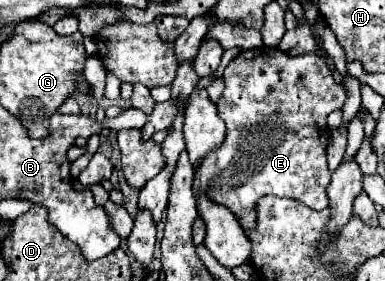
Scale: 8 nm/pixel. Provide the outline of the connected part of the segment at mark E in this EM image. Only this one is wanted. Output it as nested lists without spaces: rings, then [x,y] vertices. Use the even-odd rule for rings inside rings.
[[[260,47],[252,51],[242,51],[224,69],[226,89],[218,101],[218,113],[226,123],[226,141],[214,149],[194,175],[194,195],[208,197],[230,209],[240,227],[256,227],[256,201],[264,195],[302,199],[310,209],[328,207],[328,163],[326,147],[330,143],[330,129],[326,117],[344,105],[346,91],[332,79],[332,71],[320,55],[308,53],[292,57],[280,49]]]

